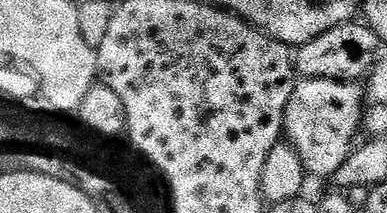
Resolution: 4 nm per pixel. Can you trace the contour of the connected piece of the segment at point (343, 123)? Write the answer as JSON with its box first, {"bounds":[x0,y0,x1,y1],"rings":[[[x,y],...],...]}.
{"bounds":[284,78,365,179],"rings":[[[305,78],[297,81],[290,96],[290,104],[286,108],[284,134],[290,145],[298,152],[300,159],[304,161],[305,171],[311,177],[313,174],[316,178],[331,179],[332,174],[338,172],[342,164],[346,164],[357,141],[356,133],[361,133],[364,125],[364,92],[365,87],[359,81],[339,82],[325,78]]]}

